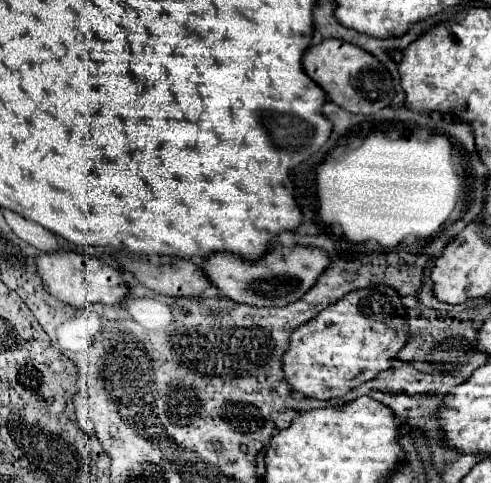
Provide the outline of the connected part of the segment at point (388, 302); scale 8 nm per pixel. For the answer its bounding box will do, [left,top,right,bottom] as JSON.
[284,286,408,400]

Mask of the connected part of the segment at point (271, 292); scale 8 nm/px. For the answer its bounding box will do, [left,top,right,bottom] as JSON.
[202,246,332,306]

